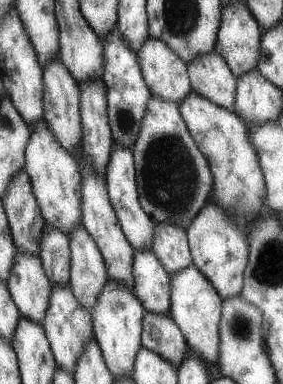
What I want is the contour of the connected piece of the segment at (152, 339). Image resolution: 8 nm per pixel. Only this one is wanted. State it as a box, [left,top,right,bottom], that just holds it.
[140,311,188,367]

